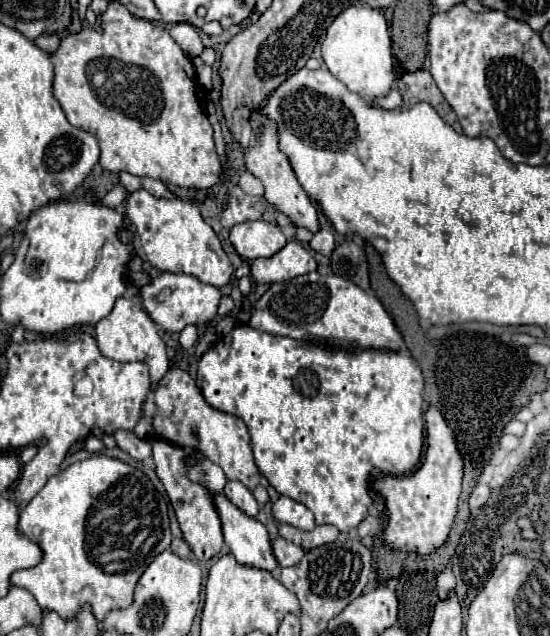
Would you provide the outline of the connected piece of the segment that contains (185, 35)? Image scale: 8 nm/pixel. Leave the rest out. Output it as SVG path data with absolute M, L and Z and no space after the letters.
M173 24L171 26L171 36L177 40L177 44L183 48L183 52L187 52L187 56L191 60L195 56L199 56L205 48L199 34L195 32L195 28L191 24Z

